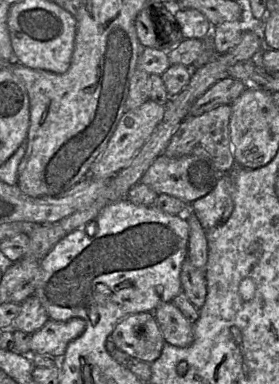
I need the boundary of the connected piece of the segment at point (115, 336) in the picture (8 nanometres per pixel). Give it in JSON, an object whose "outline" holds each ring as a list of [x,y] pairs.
{"outline":[[[153,312],[131,314],[110,335],[116,348],[151,364],[161,355],[165,340]]]}

